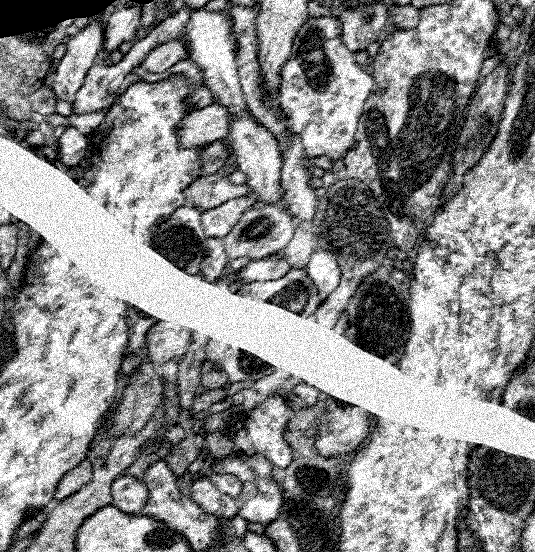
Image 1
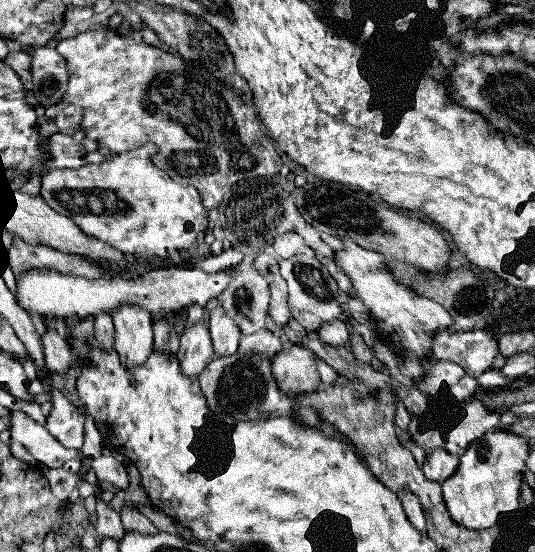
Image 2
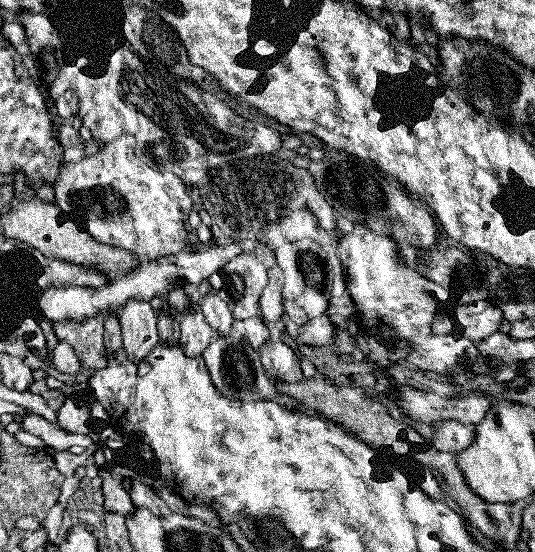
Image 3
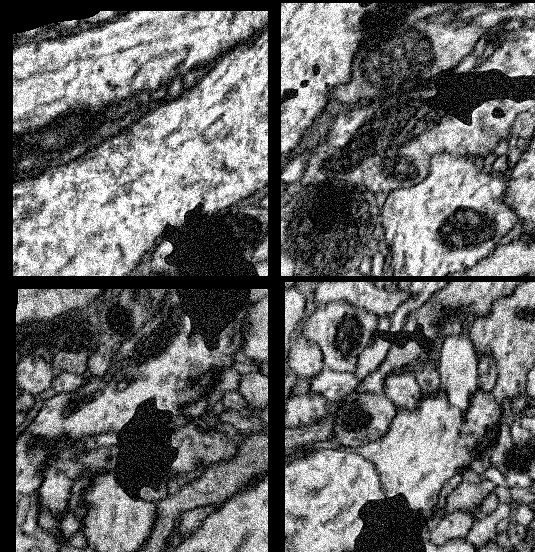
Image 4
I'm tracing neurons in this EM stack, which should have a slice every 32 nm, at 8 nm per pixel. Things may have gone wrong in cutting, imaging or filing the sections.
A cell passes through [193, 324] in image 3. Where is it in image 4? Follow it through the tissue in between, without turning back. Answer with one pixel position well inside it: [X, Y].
[401, 388]

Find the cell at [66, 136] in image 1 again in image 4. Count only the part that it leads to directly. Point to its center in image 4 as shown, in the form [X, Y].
[465, 497]

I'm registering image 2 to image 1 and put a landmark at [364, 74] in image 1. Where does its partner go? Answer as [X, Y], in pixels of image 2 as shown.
[119, 161]

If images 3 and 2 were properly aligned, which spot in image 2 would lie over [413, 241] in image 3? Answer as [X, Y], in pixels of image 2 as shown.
[415, 255]

